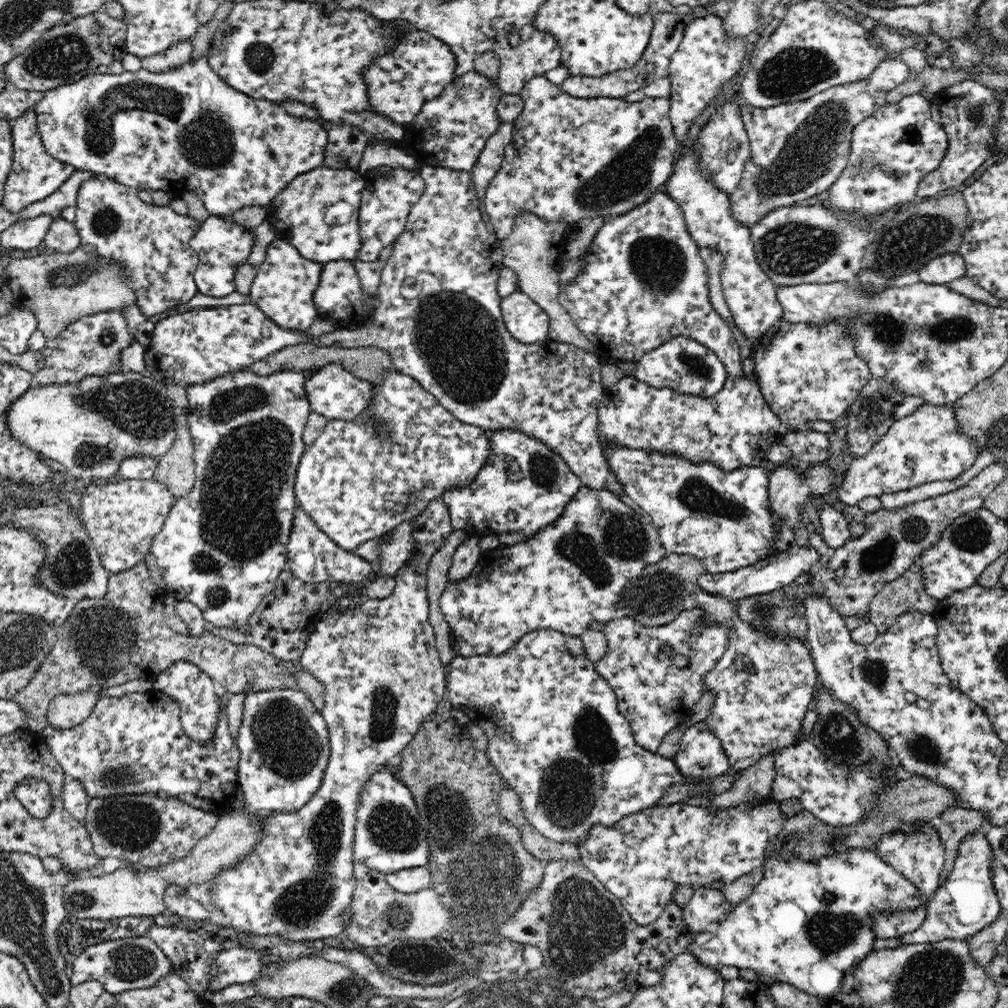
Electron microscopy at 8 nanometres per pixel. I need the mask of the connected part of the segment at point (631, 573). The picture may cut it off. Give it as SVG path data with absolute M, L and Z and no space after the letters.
M582 485L580 490L572 497L572 500L566 504L564 514L550 526L542 528L538 534L534 534L532 538L525 538L522 542L509 547L498 546L494 550L483 551L480 555L476 567L471 574L462 578L460 582L447 581L446 588L440 597L440 610L448 621L449 629L452 635L453 649L456 655L466 657L482 656L482 655L501 655L508 652L513 646L529 632L536 629L552 629L570 636L581 636L586 629L598 626L600 627L606 621L618 618L615 606L621 595L624 585L634 577L640 576L646 566L650 566L658 562L665 554L665 548L661 545L657 528L651 522L650 515L642 511L640 508L633 508L622 502L616 494L609 490L596 490L586 485Z

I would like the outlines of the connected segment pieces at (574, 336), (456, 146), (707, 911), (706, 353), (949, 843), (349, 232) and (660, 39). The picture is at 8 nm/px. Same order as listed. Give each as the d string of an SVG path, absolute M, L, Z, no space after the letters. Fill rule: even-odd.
M524 212L519 215L514 223L512 232L498 245L504 253L502 264L511 268L518 277L519 290L534 300L549 317L549 339L555 342L568 343L578 348L590 351L591 354L597 354L594 345L590 339L578 329L577 324L570 317L564 306L559 304L561 271L561 259L565 254L568 244L568 234L573 229L582 226L583 221L552 221L546 222L538 215L530 212Z
M475 71L456 77L442 94L421 106L413 122L404 126L404 138L392 143L423 166L473 170L486 141L501 124L497 104L502 95L496 82Z
M696 887L687 903L681 908L682 921L696 933L712 922L719 923L732 910L723 893L712 887Z
M678 336L644 354L636 363L633 376L654 388L672 389L680 394L712 398L714 394L722 390L728 374L726 366L708 347L692 338Z
M954 807L931 819L931 824L938 829L945 847L945 864L942 878L952 870L960 843L971 833L988 828L988 819L978 810Z
M323 164L289 182L266 206L267 220L274 225L278 239L293 244L308 260L322 264L335 260L352 261L360 250L359 208L365 181L359 171L335 169ZM336 202L348 202L352 208L352 215L344 224L332 224L326 220L328 208Z
M718 1L710 2L706 6L697 6L692 8L691 14L675 14L667 12L654 12L654 28L652 36L650 36L650 44L646 46L642 58L634 64L631 69L621 70L620 72L613 72L602 75L601 77L587 77L582 75L570 75L561 83L561 88L568 95L574 98L619 98L635 92L636 90L643 90L650 82L669 76L669 66L672 55L678 48L683 37L683 30L685 26L693 21L695 18L706 15L716 15L717 17L725 17L732 6L732 1Z

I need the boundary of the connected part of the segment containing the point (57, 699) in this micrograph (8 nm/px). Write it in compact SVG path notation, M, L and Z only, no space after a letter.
M88 689L76 694L59 694L50 700L48 708L48 725L62 729L69 729L84 722L96 702L100 699L100 689Z

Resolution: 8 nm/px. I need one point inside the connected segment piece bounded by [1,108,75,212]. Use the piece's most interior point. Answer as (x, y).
(34, 175)

